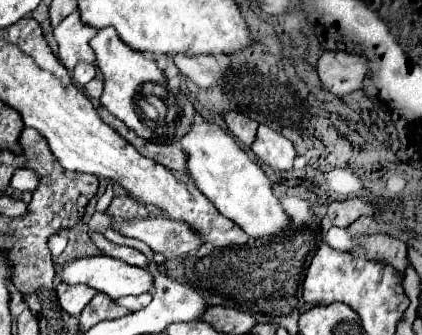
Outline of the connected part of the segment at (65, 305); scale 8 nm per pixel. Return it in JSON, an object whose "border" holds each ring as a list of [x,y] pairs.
{"border":[[[59,282],[55,286],[55,292],[57,292],[57,298],[59,298],[59,304],[61,308],[71,314],[71,316],[79,316],[81,310],[91,302],[91,298],[97,294],[95,288],[91,286],[67,286],[63,282]]]}

